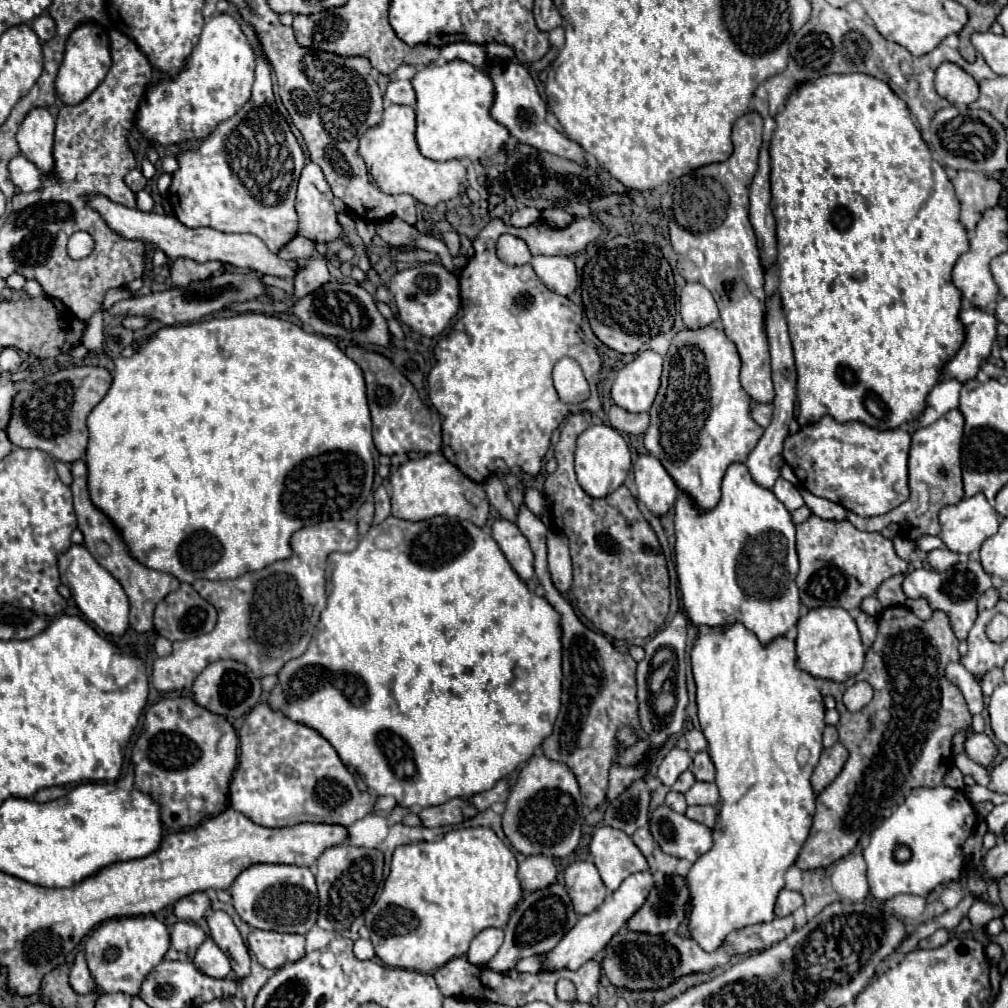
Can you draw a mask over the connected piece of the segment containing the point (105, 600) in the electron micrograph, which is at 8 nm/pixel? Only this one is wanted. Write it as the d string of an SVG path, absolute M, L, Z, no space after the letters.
M73 544L67 552L57 556L57 566L59 566L61 582L71 590L71 596L77 602L79 610L85 614L85 618L103 632L109 632L113 636L125 634L125 630L129 626L127 594L123 592L121 584L103 566L99 566L95 562L95 558L89 554L89 550L85 550L85 546L81 546L81 544Z

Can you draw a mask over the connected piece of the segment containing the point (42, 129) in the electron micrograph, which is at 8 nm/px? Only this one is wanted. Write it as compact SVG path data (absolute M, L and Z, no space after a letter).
M39 108L39 112L29 112L23 124L19 126L21 154L31 160L47 178L55 176L53 132L55 120L45 108Z

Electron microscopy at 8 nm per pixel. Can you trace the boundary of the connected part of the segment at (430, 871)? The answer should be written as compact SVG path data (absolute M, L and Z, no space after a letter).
M459 828L447 832L435 842L417 842L399 846L393 852L391 874L385 880L383 892L371 912L375 916L371 928L371 942L375 954L393 968L407 968L417 972L433 972L451 958L463 956L469 942L485 928L505 928L511 910L521 898L517 878L517 860L513 852L497 838L491 828Z

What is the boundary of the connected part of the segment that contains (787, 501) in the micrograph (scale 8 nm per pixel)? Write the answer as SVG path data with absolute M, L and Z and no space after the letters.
M777 478L775 486L773 486L773 494L785 504L785 508L789 512L793 512L793 510L803 506L803 498L801 498L799 490L791 482L787 482L785 478Z

